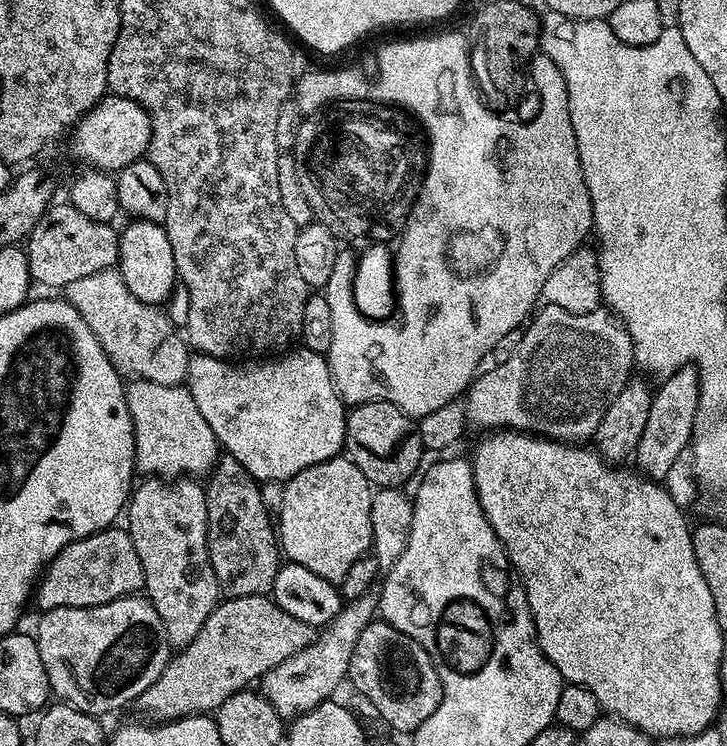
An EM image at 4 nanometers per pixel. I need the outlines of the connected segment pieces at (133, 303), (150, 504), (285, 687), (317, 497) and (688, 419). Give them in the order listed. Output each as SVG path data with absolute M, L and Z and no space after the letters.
M107 268L70 282L62 289L62 296L70 306L74 306L74 310L78 310L78 314L82 314L86 326L94 330L94 338L98 338L117 372L128 378L159 384L183 385L187 381L190 355L187 339L176 333L163 307L144 304L134 298L116 268Z
M144 478L131 489L126 501L126 530L138 550L144 575L143 591L146 599L158 610L164 633L173 649L181 650L197 637L212 611L222 600L214 566L210 566L208 553L208 511L204 497L205 485L192 478Z
M369 590L359 600L347 601L312 644L263 675L258 684L259 691L280 717L288 722L295 720L297 716L306 714L314 706L329 699L333 695L332 691L340 683L345 683L354 646L364 627L372 623L377 612L378 596L375 591Z
M341 454L291 476L283 488L280 516L278 512L278 539L283 555L322 578L343 582L350 566L372 551L370 502L374 488L366 474Z
M695 367L680 368L672 376L667 376L659 381L658 387L652 393L652 405L646 418L646 430L642 430L642 438L636 447L634 464L649 480L657 482L667 481L672 467L680 460L680 455L685 455L686 449L692 442L692 431L698 414L698 398L700 397L700 374Z

